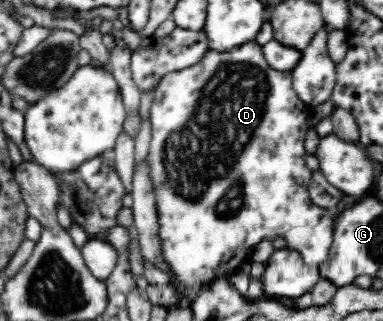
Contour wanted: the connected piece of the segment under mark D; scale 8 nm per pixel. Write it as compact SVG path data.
M253 40L229 51L207 50L195 65L163 75L154 92L155 97L150 107L152 138L146 159L148 159L153 186L155 186L157 214L159 214L159 236L161 236L165 260L171 266L171 272L181 282L185 281L188 284L206 284L221 278L231 279L257 244L264 239L267 239L270 243L279 237L285 238L289 242L289 249L299 252L305 263L320 267L328 259L333 242L334 223L330 209L323 209L314 205L309 196L308 188L310 187L312 171L305 163L308 153L305 150L304 143L311 108L307 103L302 102L296 94L292 86L292 71L273 69L266 62L262 45Z

